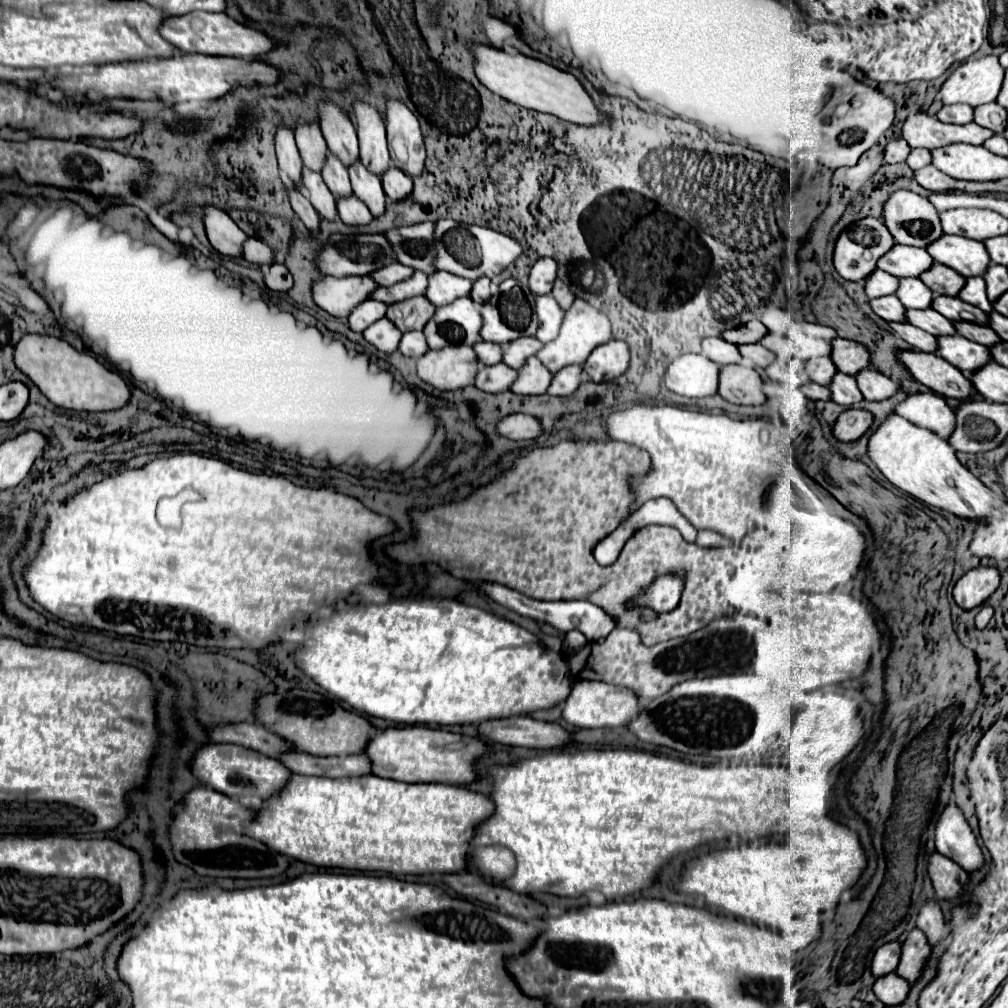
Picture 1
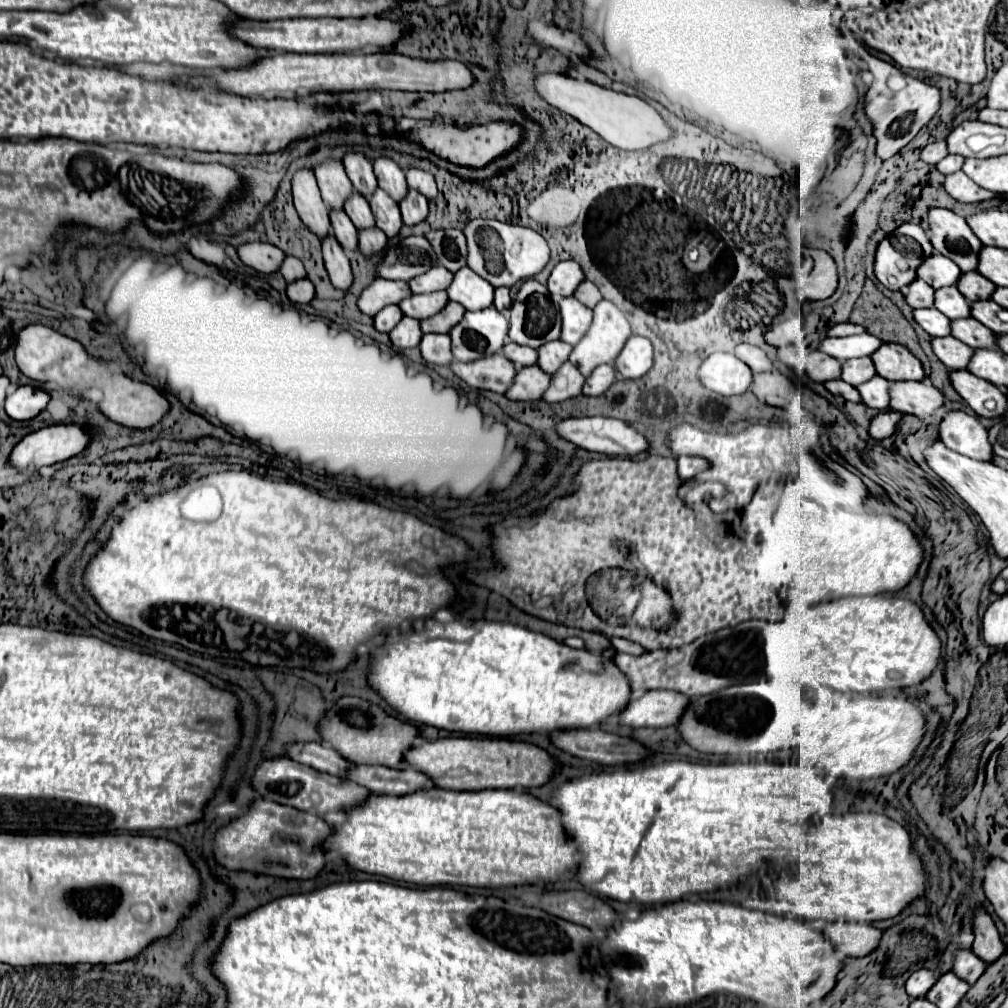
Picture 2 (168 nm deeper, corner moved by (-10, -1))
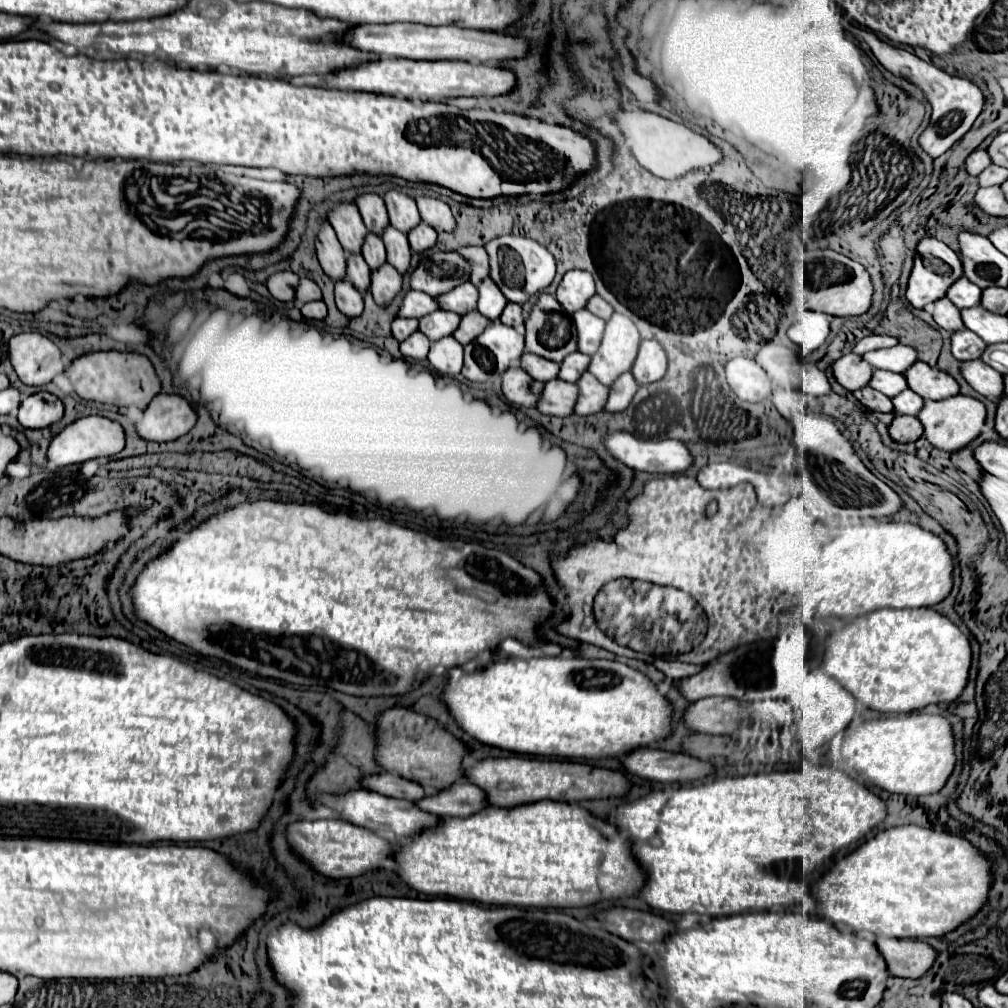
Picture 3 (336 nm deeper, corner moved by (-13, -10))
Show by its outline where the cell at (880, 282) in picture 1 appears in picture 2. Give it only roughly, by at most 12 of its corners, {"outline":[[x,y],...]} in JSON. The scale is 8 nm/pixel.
{"outline":[[924,281],[902,289],[910,307],[932,307],[934,289]]}

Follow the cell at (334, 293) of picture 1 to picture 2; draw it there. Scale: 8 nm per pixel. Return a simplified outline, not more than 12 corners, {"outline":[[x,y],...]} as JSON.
{"outline":[[374,279],[356,305],[374,317],[412,295],[404,281]]}

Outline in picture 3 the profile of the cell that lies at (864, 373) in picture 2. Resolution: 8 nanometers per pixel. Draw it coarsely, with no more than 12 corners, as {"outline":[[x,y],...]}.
{"outline":[[875,370],[869,386],[887,396],[909,388],[905,374]]}

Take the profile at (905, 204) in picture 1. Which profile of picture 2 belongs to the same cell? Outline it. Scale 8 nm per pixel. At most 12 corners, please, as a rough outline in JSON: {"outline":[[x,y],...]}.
{"outline":[[932,207],[926,219],[934,251],[974,271],[982,243],[964,217]]}

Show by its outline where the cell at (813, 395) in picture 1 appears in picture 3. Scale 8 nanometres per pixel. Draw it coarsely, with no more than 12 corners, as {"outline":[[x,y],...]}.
{"outline":[[873,388],[853,392],[873,412],[893,412],[891,398]]}

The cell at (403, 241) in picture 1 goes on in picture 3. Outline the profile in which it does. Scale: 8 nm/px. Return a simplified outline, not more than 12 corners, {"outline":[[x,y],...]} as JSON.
{"outline":[[465,246],[459,254],[473,266],[471,282],[479,286],[489,276],[489,256],[479,246]]}

